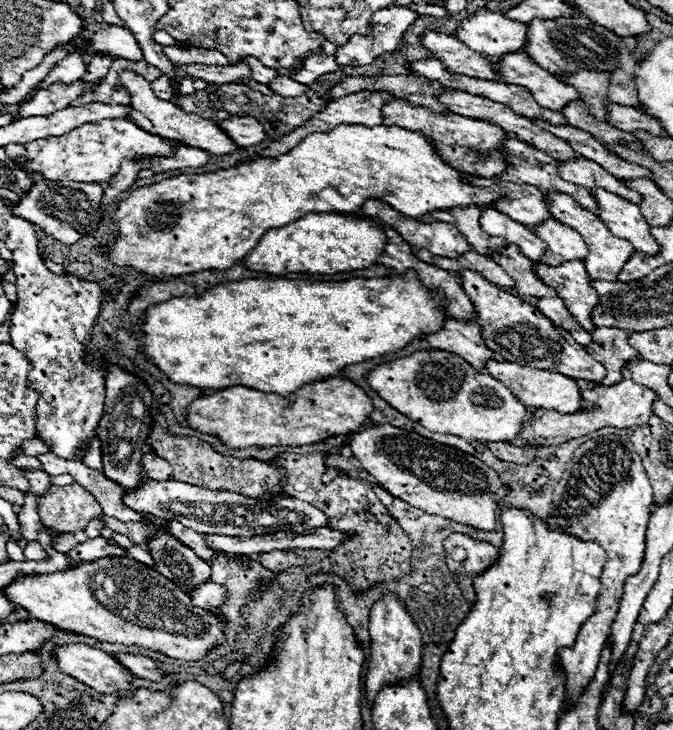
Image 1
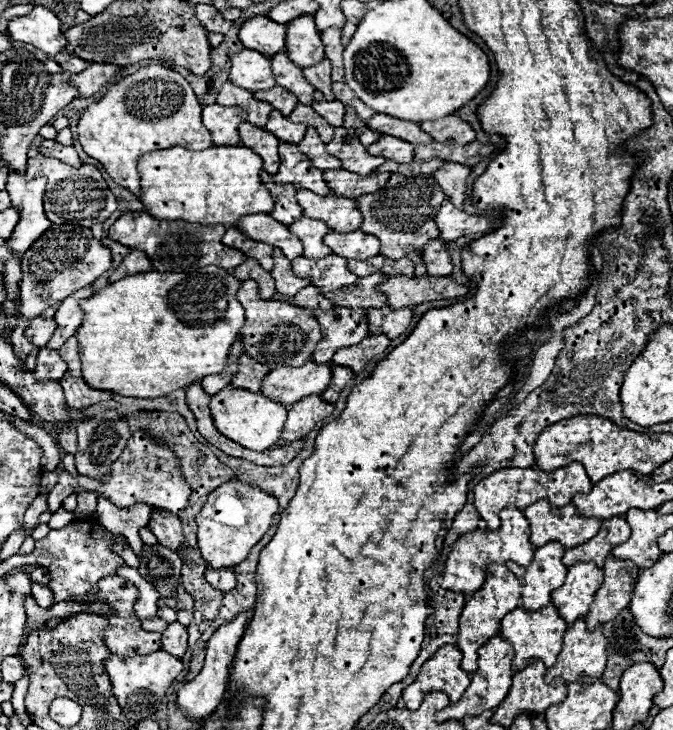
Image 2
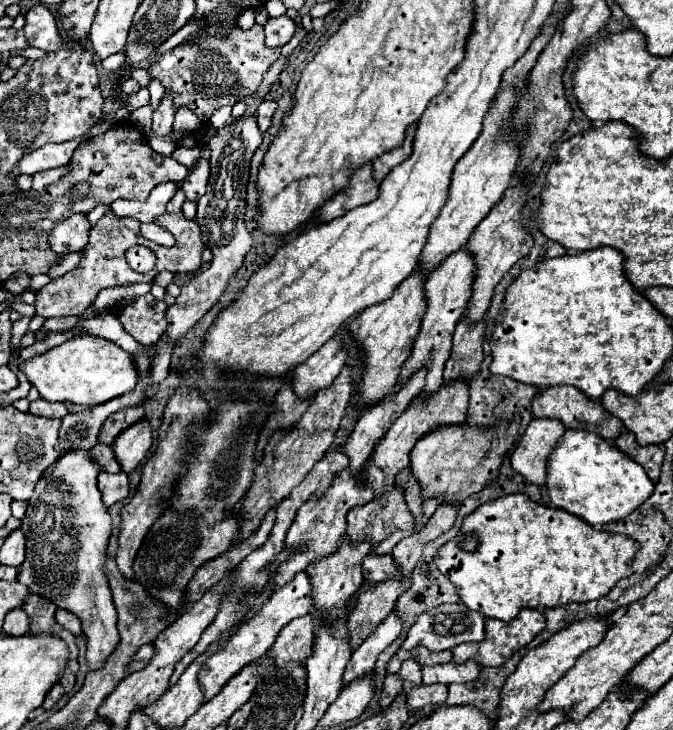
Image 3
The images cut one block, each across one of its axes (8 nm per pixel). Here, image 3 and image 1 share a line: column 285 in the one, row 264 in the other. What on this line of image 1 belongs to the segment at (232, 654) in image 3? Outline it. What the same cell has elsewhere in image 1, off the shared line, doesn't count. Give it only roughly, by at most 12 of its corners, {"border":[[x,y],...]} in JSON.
{"border":[[548,194],[552,218],[574,228],[592,280],[614,282],[636,252],[572,196]]}

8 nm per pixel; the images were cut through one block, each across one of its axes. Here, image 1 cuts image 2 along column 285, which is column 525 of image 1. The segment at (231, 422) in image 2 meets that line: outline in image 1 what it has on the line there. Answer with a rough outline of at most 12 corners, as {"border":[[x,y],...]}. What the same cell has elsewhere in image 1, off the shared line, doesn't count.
{"border":[[420,350],[368,384],[438,434],[516,440],[532,412],[460,356]]}

